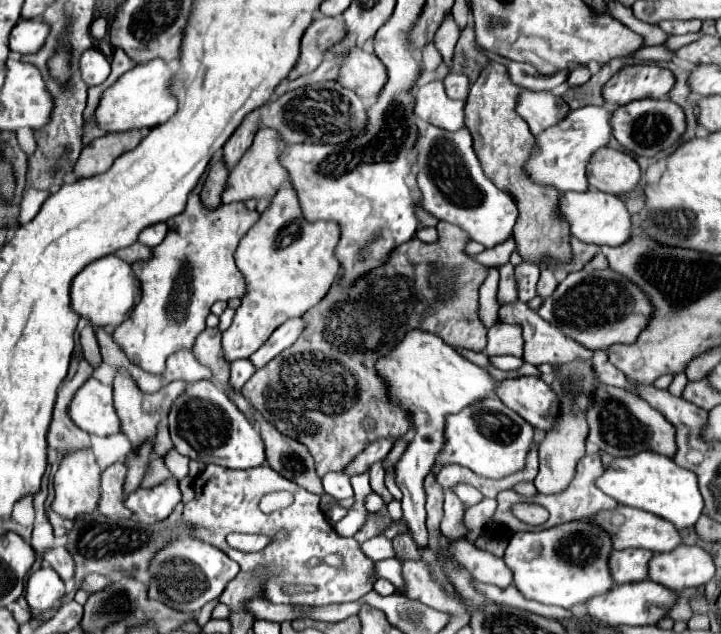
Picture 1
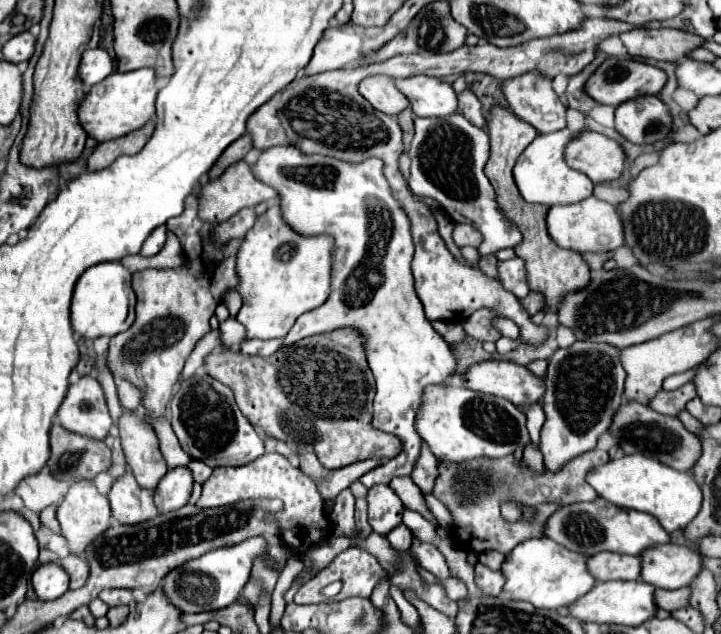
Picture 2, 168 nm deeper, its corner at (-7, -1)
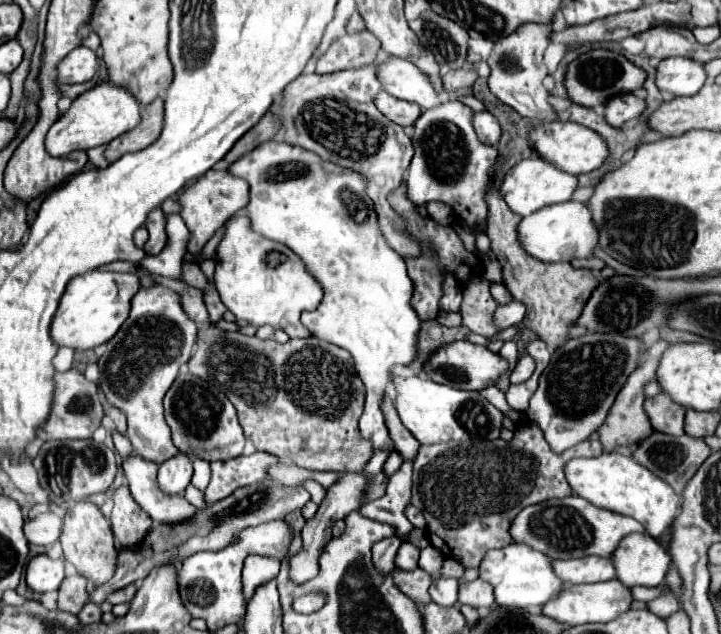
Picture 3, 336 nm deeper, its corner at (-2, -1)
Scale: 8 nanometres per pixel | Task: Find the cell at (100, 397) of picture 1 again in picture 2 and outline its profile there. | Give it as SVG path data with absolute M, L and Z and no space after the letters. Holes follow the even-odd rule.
M82 376L78 382L70 384L68 394L56 414L56 422L68 432L104 440L114 422L98 380L92 376Z

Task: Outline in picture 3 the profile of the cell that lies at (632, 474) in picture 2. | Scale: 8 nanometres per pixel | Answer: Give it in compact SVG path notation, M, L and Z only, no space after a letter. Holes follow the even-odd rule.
M601 454L597 458L573 458L567 464L565 474L567 482L573 488L573 494L583 496L585 500L605 510L639 520L653 538L659 538L667 532L681 508L681 498L675 494L675 490L663 478L629 456Z

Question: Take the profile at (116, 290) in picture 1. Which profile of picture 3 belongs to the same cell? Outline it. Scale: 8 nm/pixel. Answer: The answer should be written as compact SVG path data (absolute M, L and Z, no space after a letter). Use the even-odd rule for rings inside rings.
M93 270L75 276L59 302L57 314L51 322L51 336L59 346L71 346L77 350L89 350L111 340L123 322L129 318L131 298L139 290L139 278L135 274L119 274Z

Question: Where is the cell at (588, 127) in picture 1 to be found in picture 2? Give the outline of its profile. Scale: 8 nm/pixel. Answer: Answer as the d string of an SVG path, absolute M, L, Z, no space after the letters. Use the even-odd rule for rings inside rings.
M564 128L552 134L540 134L518 158L514 166L514 180L522 194L522 198L530 204L544 204L544 206L556 206L556 204L572 204L580 202L588 196L592 196L592 180L580 174L578 170L570 168L564 162L564 148L572 140L574 132Z

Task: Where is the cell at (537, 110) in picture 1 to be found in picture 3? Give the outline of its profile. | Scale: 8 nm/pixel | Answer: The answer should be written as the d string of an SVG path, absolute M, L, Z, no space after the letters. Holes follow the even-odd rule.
M525 24L515 34L497 40L493 54L487 60L487 64L491 66L491 76L489 76L491 92L503 104L511 106L521 116L525 116L529 120L539 120L539 122L559 120L557 112L553 110L553 106L549 102L551 94L543 86L543 78L549 74L547 66L543 62L543 52L549 46L549 32L551 32L551 26Z

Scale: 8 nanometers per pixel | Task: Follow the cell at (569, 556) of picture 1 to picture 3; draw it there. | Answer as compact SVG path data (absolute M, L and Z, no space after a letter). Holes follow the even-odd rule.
M509 544L499 550L489 550L479 566L479 576L495 588L495 602L505 608L529 608L529 606L543 606L555 594L559 594L565 584L555 570L551 570L553 558L547 554L539 554L531 550L531 546L523 544Z

